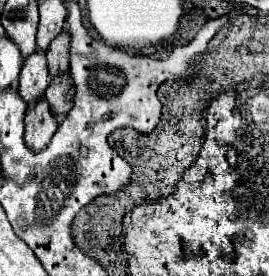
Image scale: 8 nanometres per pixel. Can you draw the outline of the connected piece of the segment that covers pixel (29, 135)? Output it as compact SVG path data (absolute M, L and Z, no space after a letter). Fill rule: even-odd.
M44 98L28 108L24 124L26 124L24 142L32 152L42 152L58 128L58 122L52 116Z

